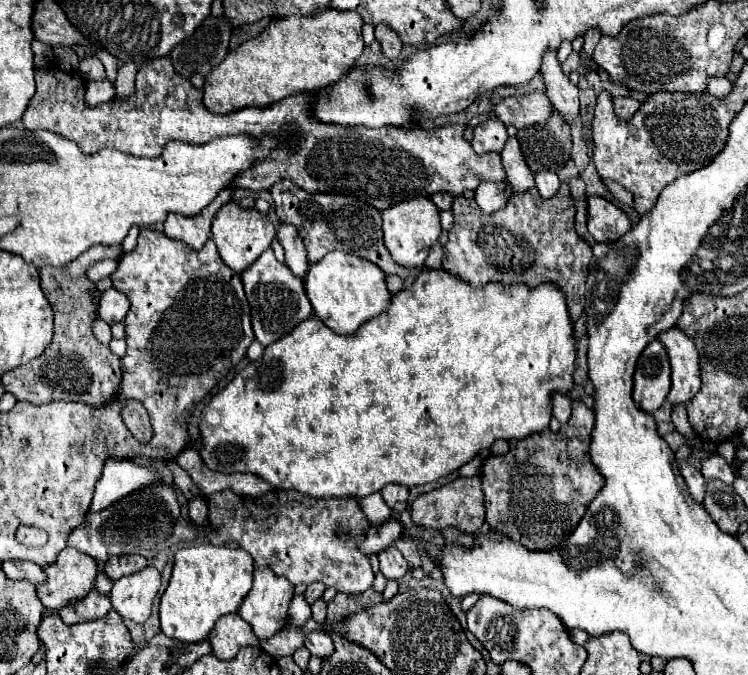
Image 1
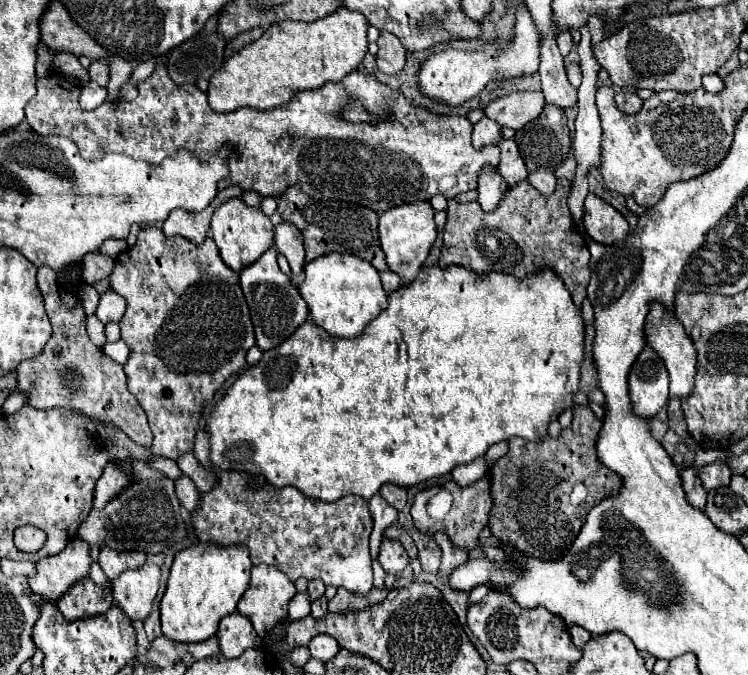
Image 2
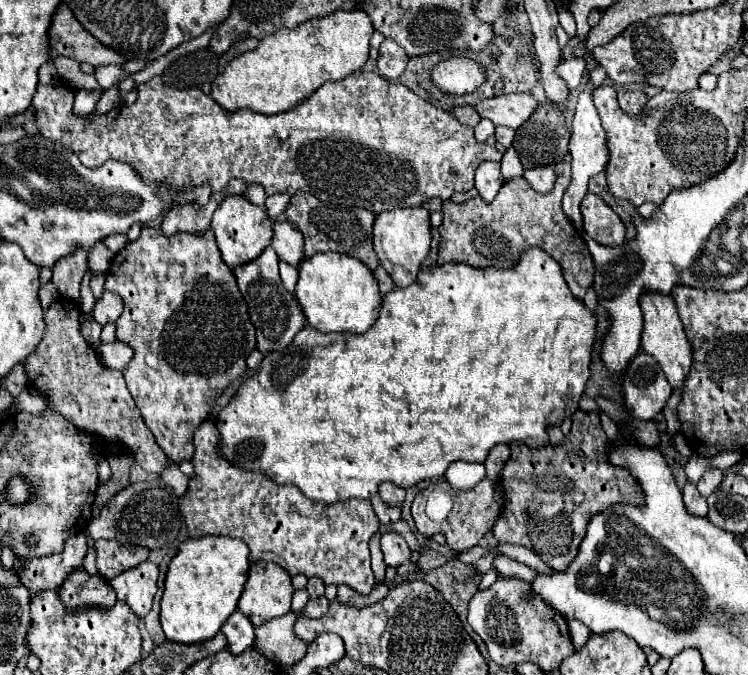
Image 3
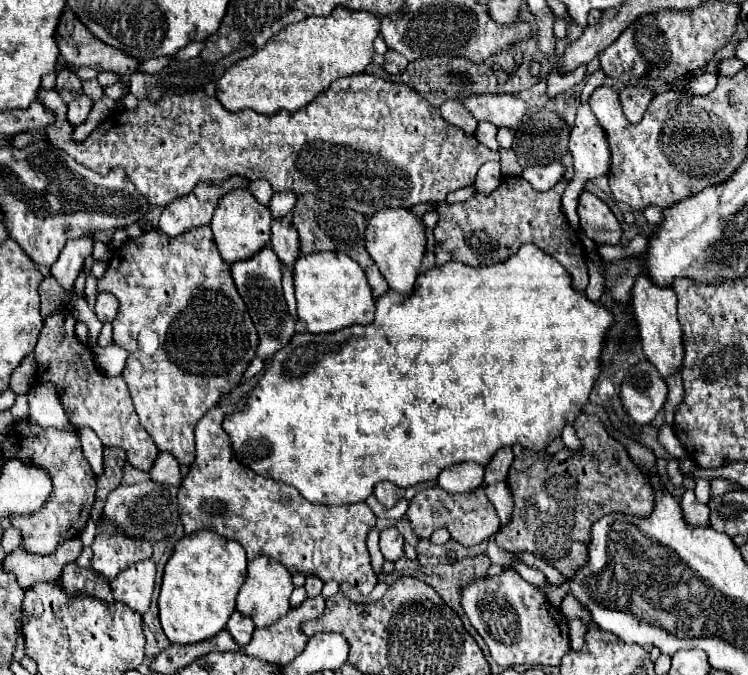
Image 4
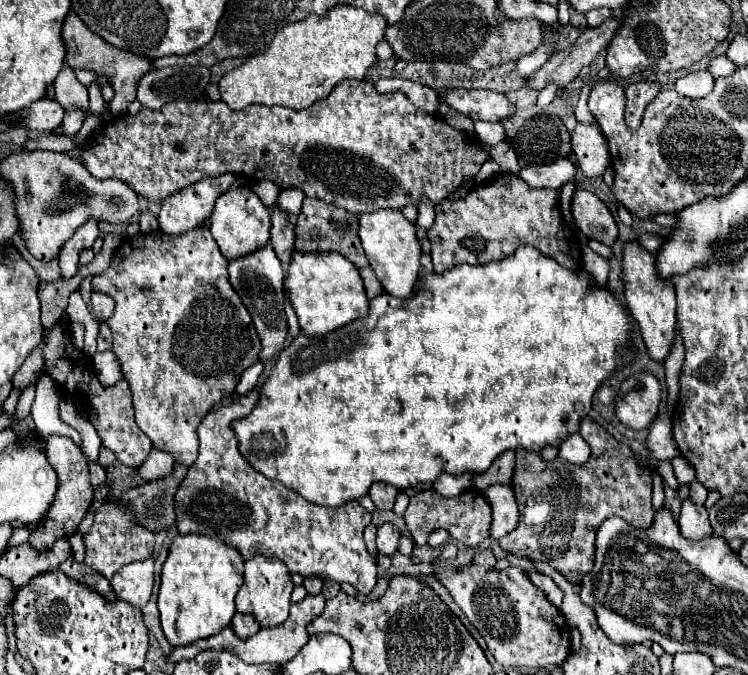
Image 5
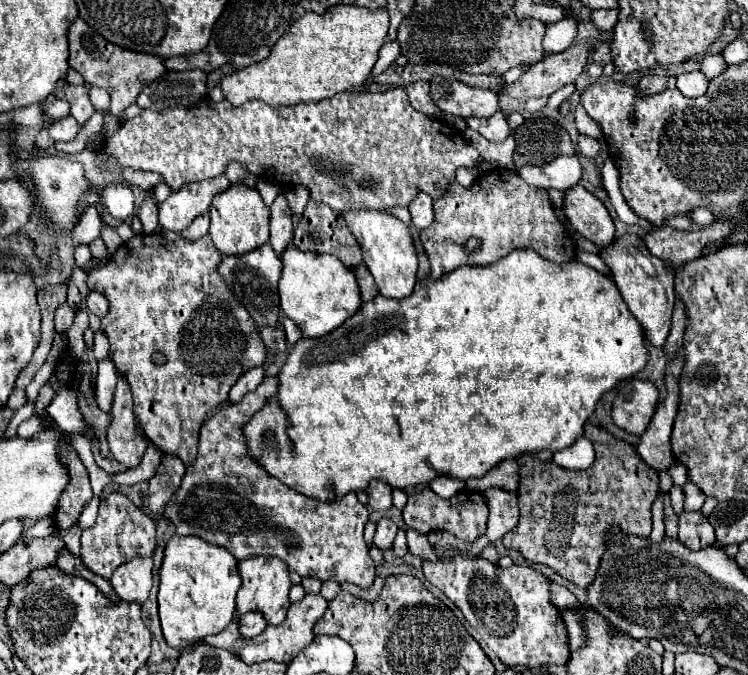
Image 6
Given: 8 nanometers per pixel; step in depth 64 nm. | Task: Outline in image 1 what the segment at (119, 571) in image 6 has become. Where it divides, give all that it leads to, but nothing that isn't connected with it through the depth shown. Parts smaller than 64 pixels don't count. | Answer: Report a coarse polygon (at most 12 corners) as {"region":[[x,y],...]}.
{"region":[[146,566],[114,582],[112,608],[124,620],[150,616],[160,572]]}

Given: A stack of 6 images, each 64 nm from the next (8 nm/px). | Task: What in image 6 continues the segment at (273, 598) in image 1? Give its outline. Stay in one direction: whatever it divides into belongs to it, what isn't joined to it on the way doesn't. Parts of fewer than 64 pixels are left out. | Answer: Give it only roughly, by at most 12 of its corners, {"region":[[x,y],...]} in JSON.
{"region":[[252,556],[238,564],[236,612],[270,626],[290,608],[288,566]]}

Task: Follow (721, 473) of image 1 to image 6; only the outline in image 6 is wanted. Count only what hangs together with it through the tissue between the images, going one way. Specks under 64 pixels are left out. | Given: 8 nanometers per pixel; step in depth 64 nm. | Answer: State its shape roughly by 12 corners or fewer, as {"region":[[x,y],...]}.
{"region":[[684,484],[684,510],[700,510],[706,496],[696,484]]}

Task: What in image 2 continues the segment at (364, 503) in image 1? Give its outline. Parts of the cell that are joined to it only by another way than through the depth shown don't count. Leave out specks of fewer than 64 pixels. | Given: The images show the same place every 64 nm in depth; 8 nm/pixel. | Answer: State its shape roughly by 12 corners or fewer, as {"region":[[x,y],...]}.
{"region":[[380,494],[368,500],[374,518],[370,556],[378,556],[384,530],[396,522],[398,512]]}

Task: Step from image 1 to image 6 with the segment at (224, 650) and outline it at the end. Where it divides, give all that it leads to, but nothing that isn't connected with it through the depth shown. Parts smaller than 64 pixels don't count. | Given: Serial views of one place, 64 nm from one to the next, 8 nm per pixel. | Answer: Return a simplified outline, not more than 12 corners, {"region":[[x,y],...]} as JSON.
{"region":[[260,612],[238,616],[238,630],[244,638],[254,638],[268,624]]}

